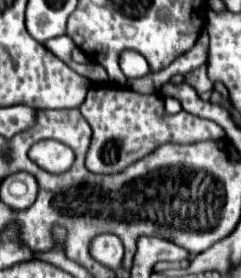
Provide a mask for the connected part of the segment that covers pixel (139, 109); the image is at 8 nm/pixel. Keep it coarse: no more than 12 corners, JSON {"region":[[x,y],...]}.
{"region":[[91,85],[87,169],[119,173],[163,143],[225,138],[163,95]]}

